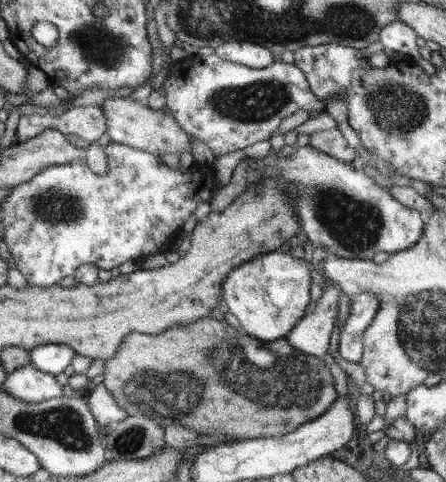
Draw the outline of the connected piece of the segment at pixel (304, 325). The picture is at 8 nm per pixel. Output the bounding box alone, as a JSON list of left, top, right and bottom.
[283,282,341,358]

